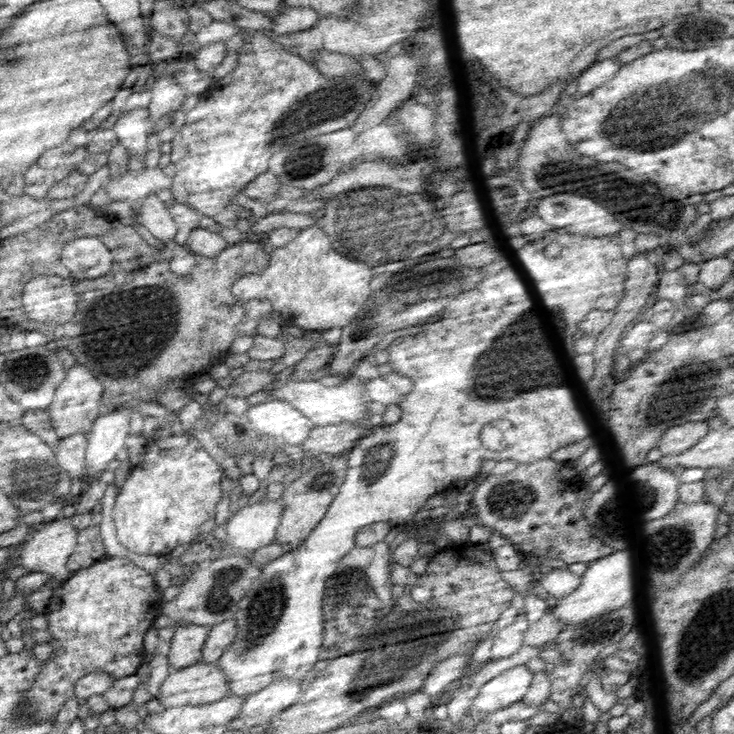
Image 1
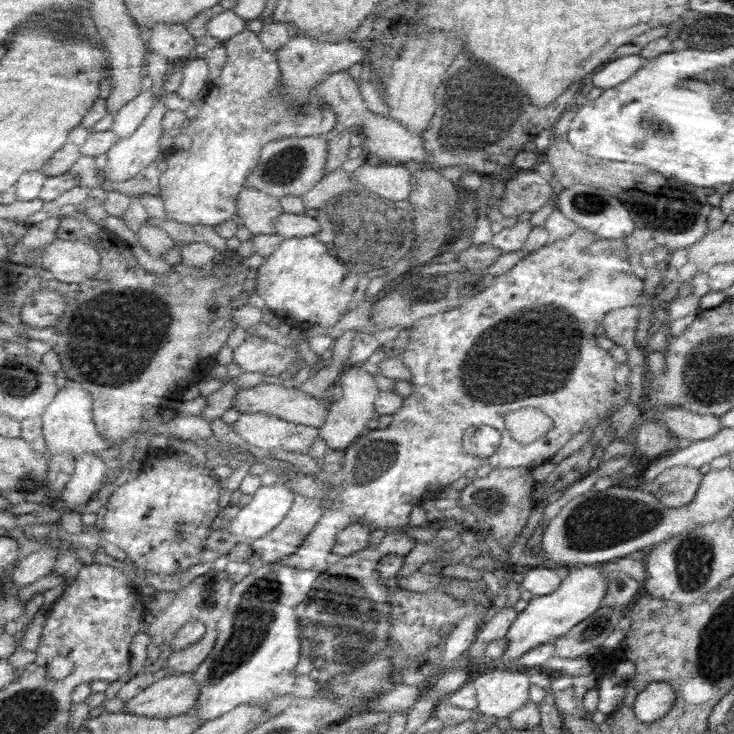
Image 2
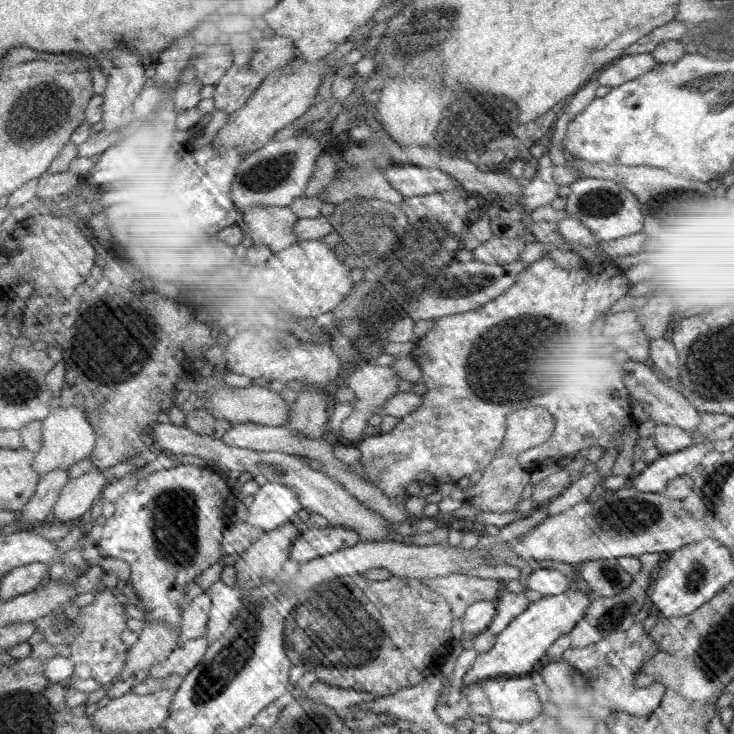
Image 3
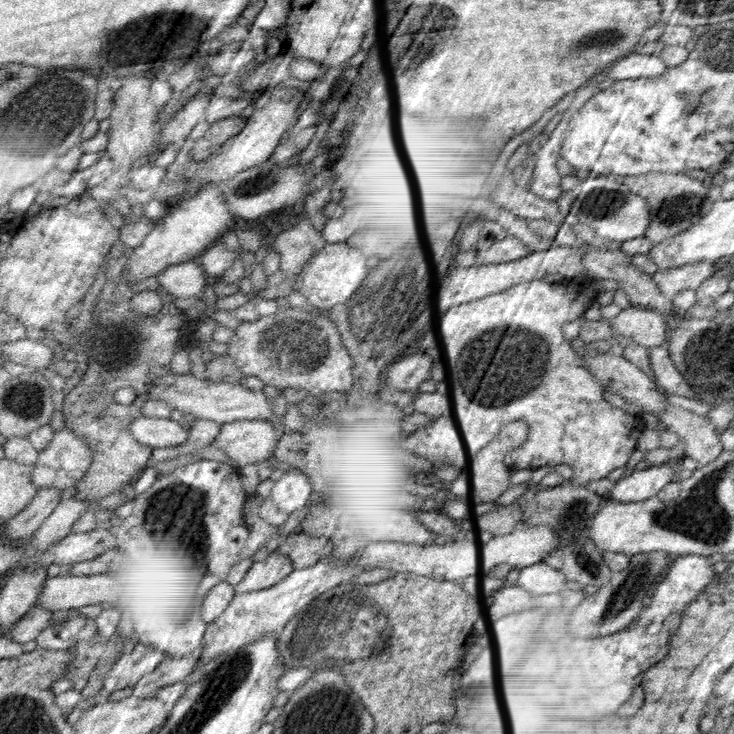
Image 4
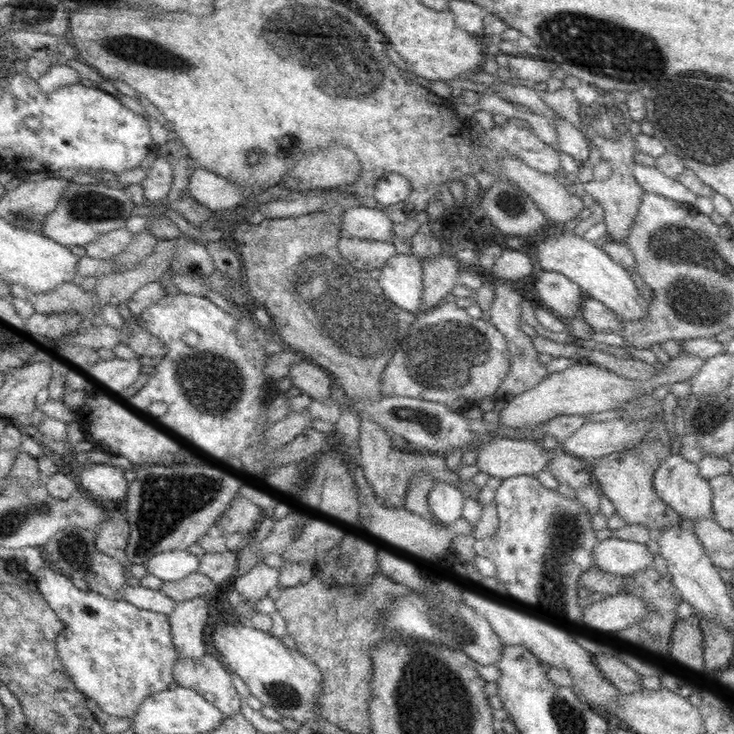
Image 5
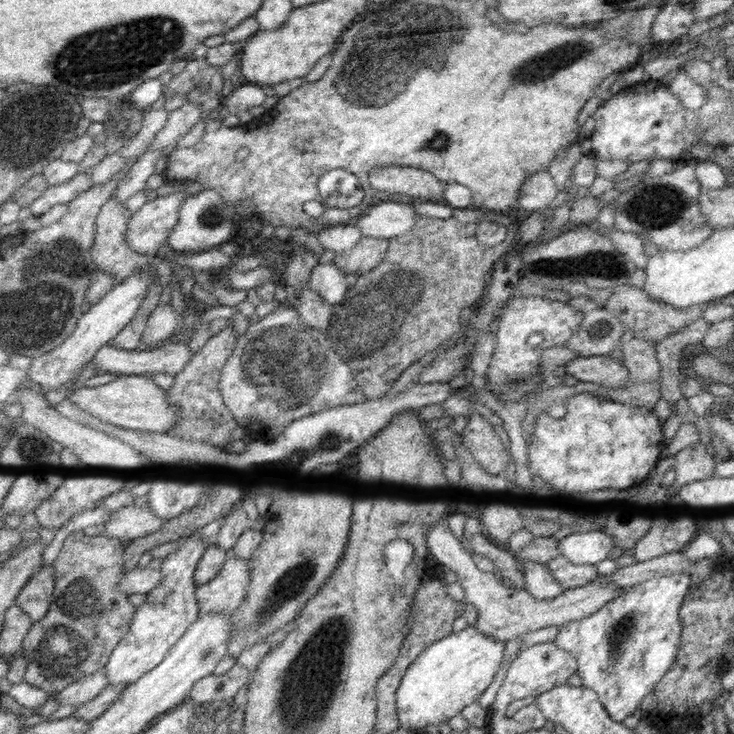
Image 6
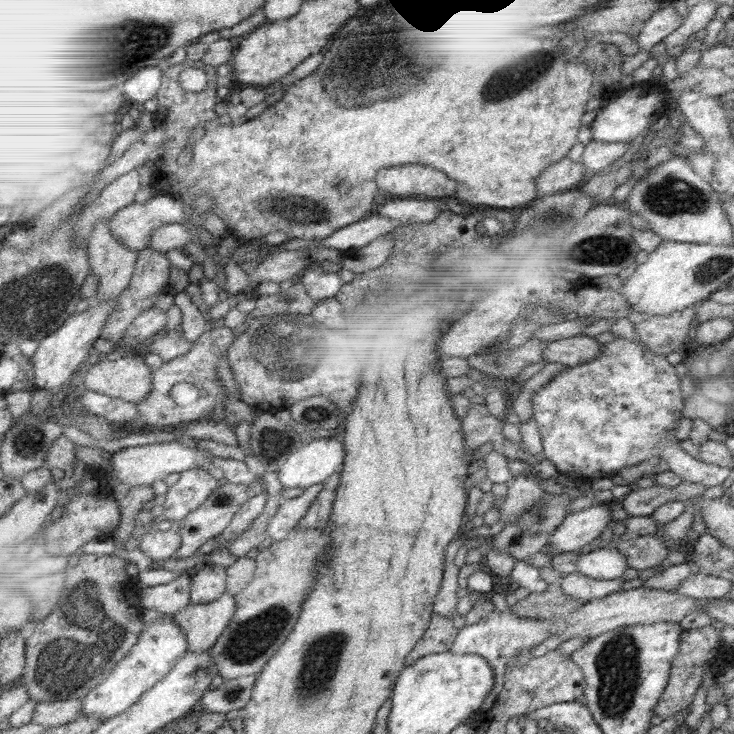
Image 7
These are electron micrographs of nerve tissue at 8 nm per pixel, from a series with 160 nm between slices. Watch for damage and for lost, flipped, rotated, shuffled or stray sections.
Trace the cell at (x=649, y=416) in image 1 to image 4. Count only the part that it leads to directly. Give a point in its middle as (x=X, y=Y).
(x=723, y=358)

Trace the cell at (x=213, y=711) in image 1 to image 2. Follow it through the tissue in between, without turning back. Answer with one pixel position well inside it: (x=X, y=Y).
(x=110, y=729)

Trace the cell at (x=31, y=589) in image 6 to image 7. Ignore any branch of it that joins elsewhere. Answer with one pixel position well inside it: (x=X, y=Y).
(x=45, y=591)

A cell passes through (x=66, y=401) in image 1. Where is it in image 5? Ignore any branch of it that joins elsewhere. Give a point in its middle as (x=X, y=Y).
(x=678, y=481)

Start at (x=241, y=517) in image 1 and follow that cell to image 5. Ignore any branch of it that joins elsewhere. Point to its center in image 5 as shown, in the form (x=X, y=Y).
(x=446, y=502)

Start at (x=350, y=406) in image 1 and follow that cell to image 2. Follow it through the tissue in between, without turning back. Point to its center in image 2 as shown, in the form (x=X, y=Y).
(x=291, y=405)

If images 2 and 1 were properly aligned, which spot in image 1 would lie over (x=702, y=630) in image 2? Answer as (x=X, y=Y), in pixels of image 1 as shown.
(x=676, y=638)

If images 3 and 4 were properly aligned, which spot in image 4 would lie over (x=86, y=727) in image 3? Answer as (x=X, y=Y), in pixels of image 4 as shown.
(x=91, y=726)

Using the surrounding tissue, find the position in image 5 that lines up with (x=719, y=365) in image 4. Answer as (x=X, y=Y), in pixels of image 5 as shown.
(x=12, y=352)

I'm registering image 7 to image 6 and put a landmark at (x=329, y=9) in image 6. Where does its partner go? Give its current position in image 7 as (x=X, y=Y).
(x=329, y=6)

